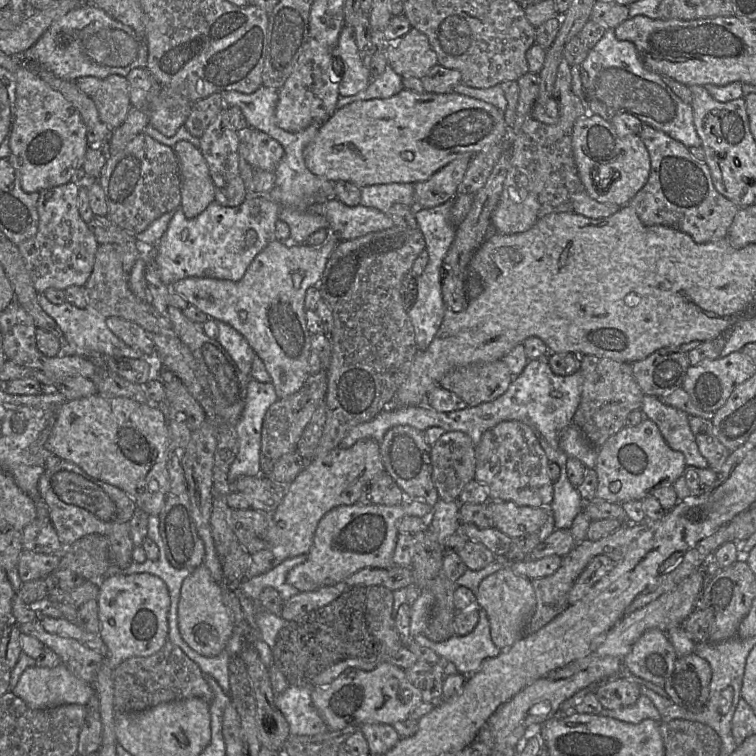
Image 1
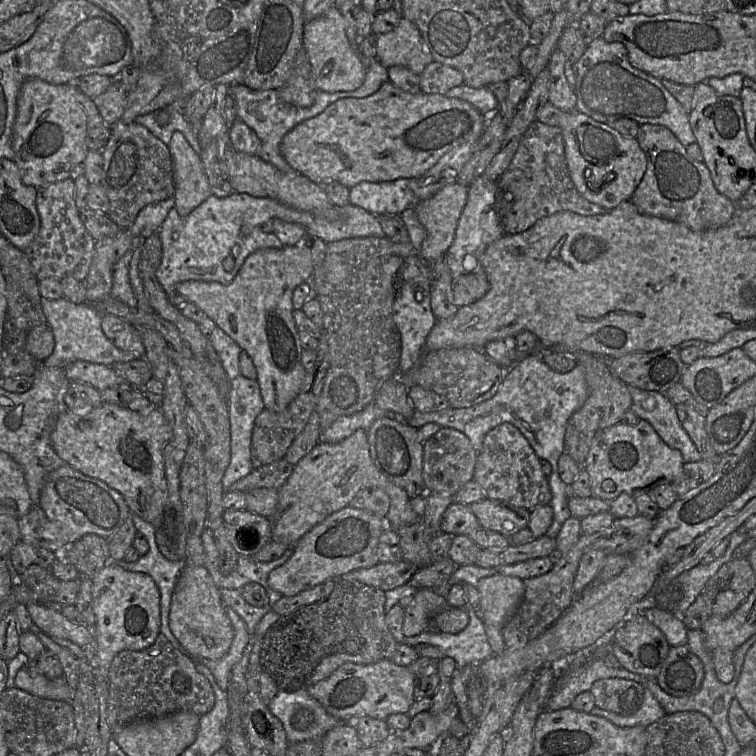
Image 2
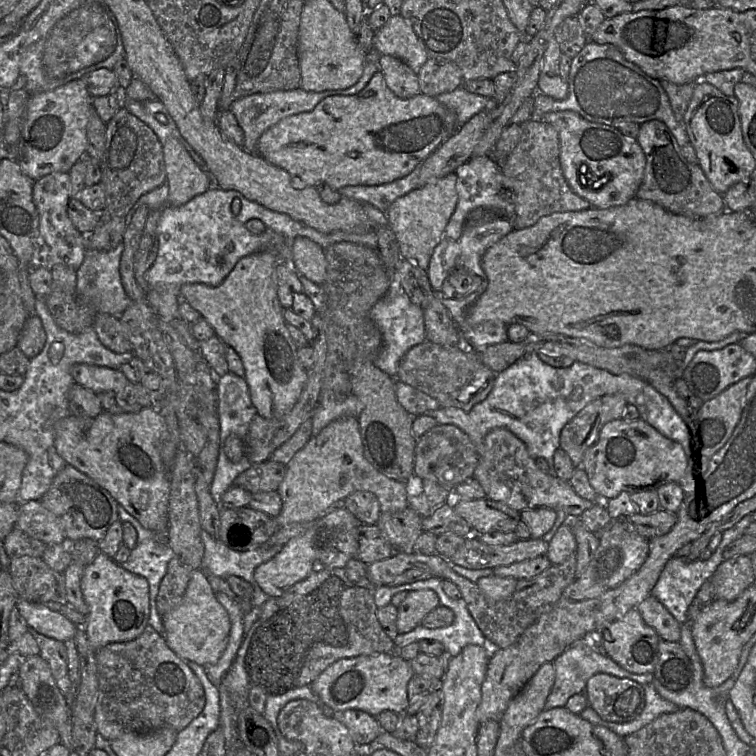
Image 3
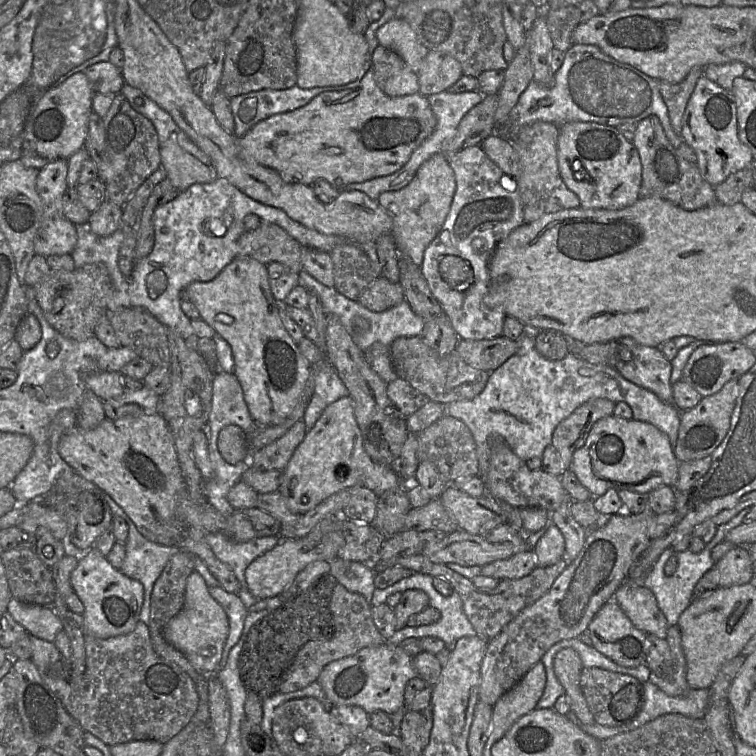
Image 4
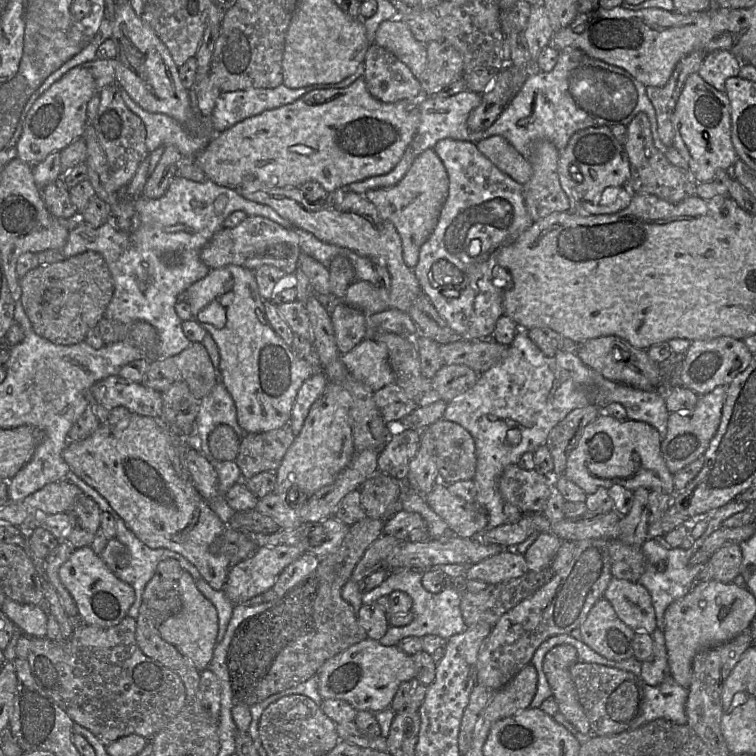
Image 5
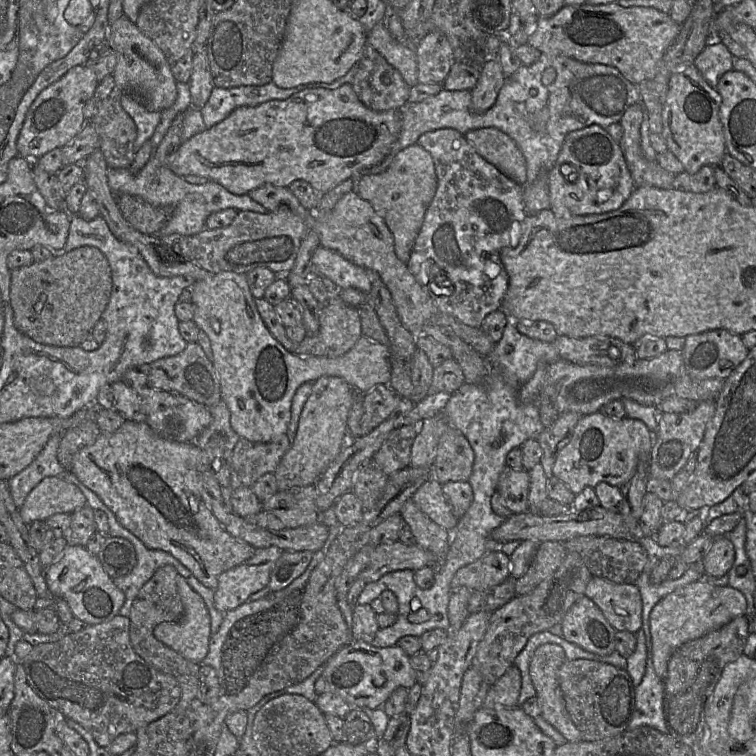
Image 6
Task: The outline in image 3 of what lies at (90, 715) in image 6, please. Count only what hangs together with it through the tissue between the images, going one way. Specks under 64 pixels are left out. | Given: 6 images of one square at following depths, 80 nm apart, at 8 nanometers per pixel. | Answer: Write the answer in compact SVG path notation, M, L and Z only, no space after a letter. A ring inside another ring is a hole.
M149 625L134 640L100 647L95 659L99 688L94 717L98 734L106 740L112 741L128 732L148 733L164 727L179 732L205 707L200 680ZM34 629L29 632L39 646L39 656L48 664L56 684L63 695L68 694L70 680L67 669L67 652L64 642L46 637Z

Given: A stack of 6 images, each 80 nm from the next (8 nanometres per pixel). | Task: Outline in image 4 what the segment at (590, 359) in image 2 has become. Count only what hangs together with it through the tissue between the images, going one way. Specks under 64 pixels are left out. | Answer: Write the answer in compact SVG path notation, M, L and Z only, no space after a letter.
M605 398L590 400L557 425L551 446L559 453L564 470L569 470L573 453L583 447L593 425L612 416L614 408L615 403Z

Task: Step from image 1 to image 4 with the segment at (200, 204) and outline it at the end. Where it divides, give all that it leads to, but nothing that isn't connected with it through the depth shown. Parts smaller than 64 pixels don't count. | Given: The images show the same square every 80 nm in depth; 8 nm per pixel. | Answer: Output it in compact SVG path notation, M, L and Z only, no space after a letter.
M171 134L170 138L160 145L161 167L166 171L167 177L179 192L188 189L196 183L210 183L216 178L211 165L204 165L179 145L176 134Z

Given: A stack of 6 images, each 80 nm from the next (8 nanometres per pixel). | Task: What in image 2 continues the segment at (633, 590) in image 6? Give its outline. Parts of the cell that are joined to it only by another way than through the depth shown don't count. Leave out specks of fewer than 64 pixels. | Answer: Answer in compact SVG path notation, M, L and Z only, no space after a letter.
M658 605L648 606L643 613L651 623L661 630L671 647L687 645L688 628L684 624L683 618L676 617Z

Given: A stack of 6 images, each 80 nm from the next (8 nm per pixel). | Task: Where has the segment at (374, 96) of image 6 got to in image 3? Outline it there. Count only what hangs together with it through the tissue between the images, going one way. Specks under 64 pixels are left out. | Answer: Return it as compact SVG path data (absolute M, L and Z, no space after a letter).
M381 55L378 66L387 87L400 98L411 98L420 92L418 75L401 59Z

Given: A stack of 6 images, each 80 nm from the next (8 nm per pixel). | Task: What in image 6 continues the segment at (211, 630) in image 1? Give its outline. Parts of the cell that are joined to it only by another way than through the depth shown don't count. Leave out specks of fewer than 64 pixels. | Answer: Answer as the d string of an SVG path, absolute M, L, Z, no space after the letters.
M177 574L176 583L183 604L183 615L176 622L161 622L154 630L154 636L184 658L201 664L209 649L211 637L210 615L202 597L187 583L186 578Z

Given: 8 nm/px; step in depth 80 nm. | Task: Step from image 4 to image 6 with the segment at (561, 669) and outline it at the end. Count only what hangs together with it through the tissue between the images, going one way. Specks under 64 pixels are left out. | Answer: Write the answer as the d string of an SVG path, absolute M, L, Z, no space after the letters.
M557 644L539 646L530 661L529 673L541 716L568 742L581 742L582 734L573 723L558 681L560 667L567 661L564 649Z

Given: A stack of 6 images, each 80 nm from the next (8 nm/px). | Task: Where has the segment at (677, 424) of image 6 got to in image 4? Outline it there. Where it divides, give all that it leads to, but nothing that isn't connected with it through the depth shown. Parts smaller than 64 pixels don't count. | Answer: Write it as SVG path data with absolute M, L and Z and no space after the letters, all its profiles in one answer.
M733 379L719 392L703 397L696 407L680 413L678 437L673 446L673 453L679 462L700 460L712 455L730 428L738 395L739 380Z

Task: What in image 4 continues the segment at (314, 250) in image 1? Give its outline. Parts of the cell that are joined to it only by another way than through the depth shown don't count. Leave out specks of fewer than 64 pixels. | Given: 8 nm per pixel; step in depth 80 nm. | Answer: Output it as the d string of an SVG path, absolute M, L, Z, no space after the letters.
M236 258L213 280L192 282L185 291L188 300L197 308L200 318L230 345L235 363L233 374L241 385L254 422L268 426L282 424L298 405L312 373L312 365L302 356L297 343L282 323L280 309L284 309L284 304L277 302L271 292L267 265L253 258Z

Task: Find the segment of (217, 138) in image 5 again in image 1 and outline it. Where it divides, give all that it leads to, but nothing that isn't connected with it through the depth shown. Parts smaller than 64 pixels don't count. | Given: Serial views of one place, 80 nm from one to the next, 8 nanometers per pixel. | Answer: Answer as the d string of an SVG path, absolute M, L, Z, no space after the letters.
M403 89L396 95L385 99L371 99L356 101L337 108L333 114L318 125L315 137L304 150L304 161L306 167L316 176L331 182L345 181L362 188L368 185L390 184L390 183L418 183L429 179L439 169L459 158L471 158L489 145L499 143L506 137L506 125L504 111L484 101L474 99L457 93L417 93Z

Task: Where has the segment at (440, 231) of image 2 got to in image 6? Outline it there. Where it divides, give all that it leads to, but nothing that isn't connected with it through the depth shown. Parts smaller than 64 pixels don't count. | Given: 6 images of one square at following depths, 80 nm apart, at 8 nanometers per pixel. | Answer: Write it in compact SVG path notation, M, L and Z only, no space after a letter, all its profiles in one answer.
M415 144L399 150L388 169L379 174L358 176L356 193L369 202L384 219L394 238L394 250L400 261L407 264L425 213L437 190L437 176L432 156Z

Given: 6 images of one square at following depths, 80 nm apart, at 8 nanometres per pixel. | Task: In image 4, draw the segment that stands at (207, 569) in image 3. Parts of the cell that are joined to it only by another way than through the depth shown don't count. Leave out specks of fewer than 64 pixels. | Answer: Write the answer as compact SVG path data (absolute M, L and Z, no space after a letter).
M222 532L208 533L205 540L216 558L233 570L241 586L238 596L242 601L251 597L245 580L246 568L256 558L281 542L279 536L265 536L244 543L235 543Z

